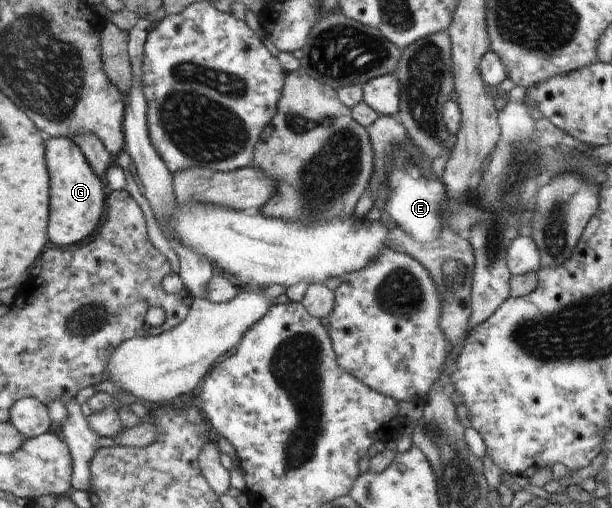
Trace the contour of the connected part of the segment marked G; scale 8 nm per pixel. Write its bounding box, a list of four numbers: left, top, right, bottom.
[45,136,106,247]

